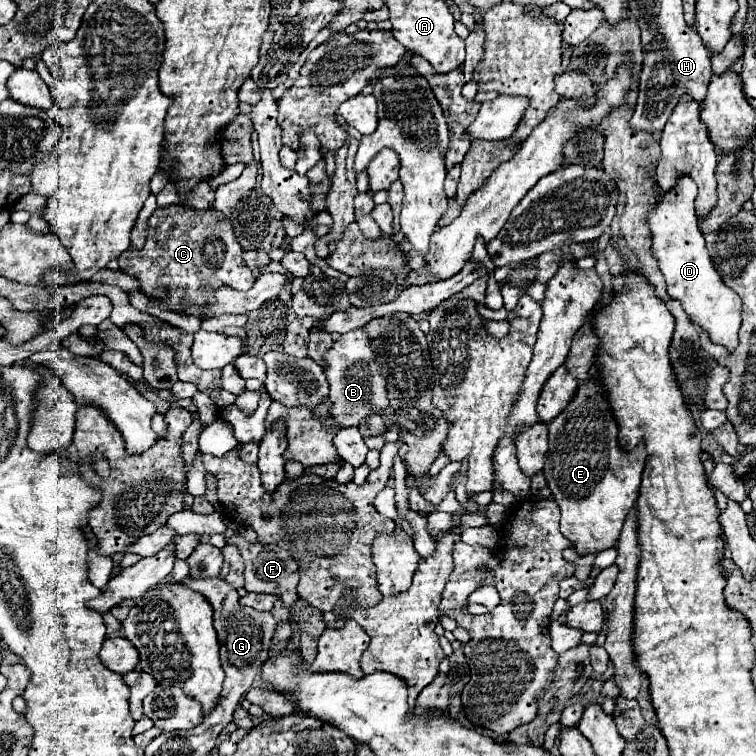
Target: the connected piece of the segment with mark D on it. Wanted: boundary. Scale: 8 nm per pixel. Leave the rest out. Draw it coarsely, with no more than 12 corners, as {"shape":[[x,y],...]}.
{"shape":[[655,182],[651,252],[689,318],[733,350],[741,298],[711,264],[695,182]]}

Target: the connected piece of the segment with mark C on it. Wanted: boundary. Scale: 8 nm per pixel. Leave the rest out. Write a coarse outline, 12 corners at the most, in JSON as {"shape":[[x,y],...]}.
{"shape":[[157,208],[117,260],[169,310],[249,290],[219,210]]}

